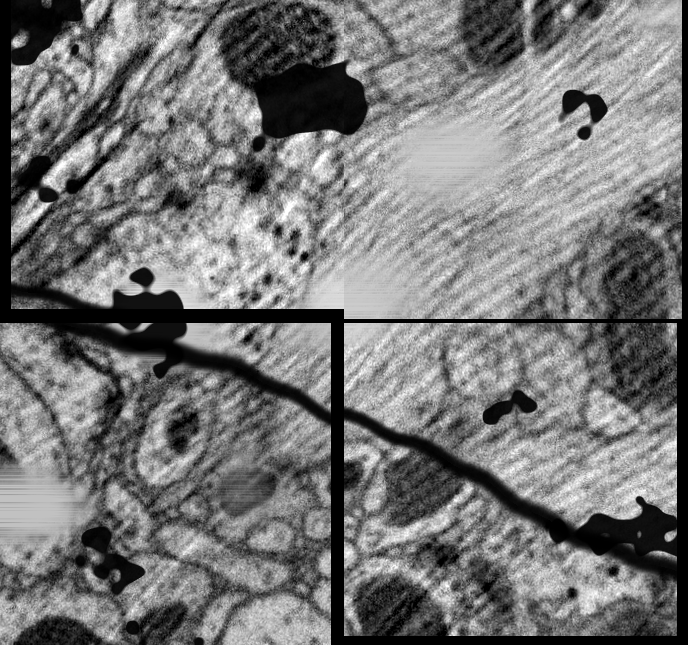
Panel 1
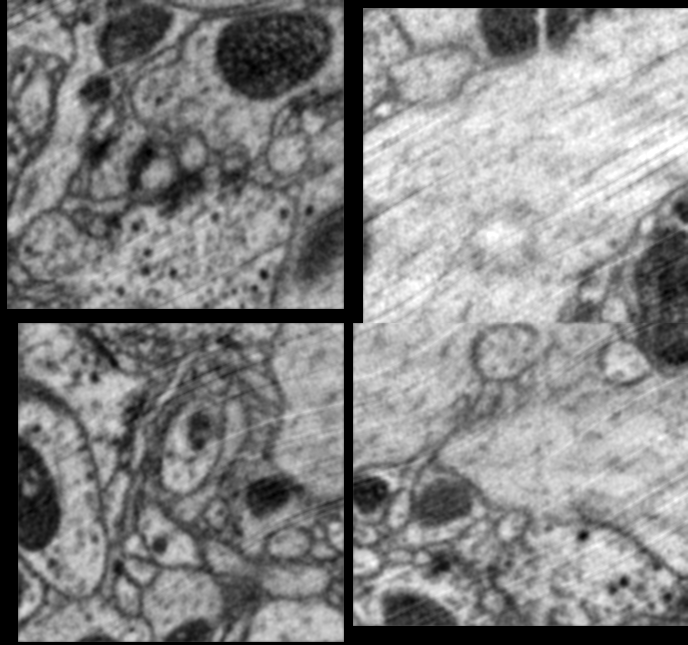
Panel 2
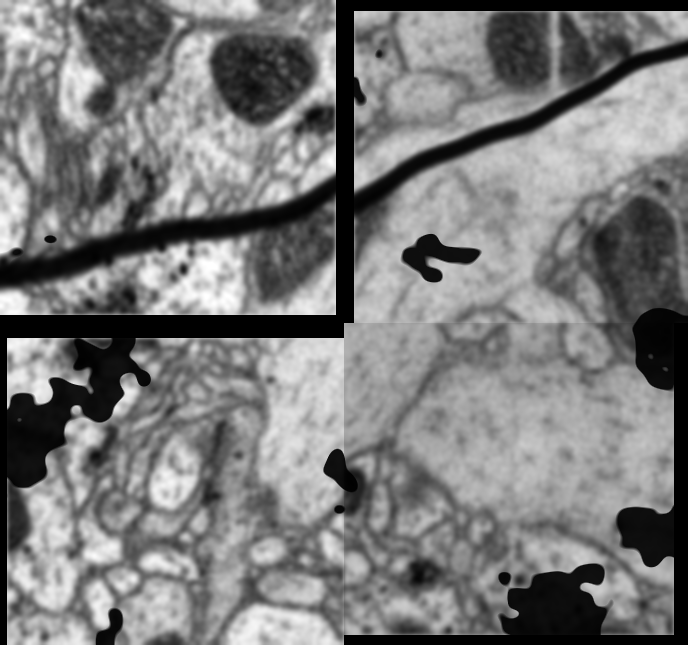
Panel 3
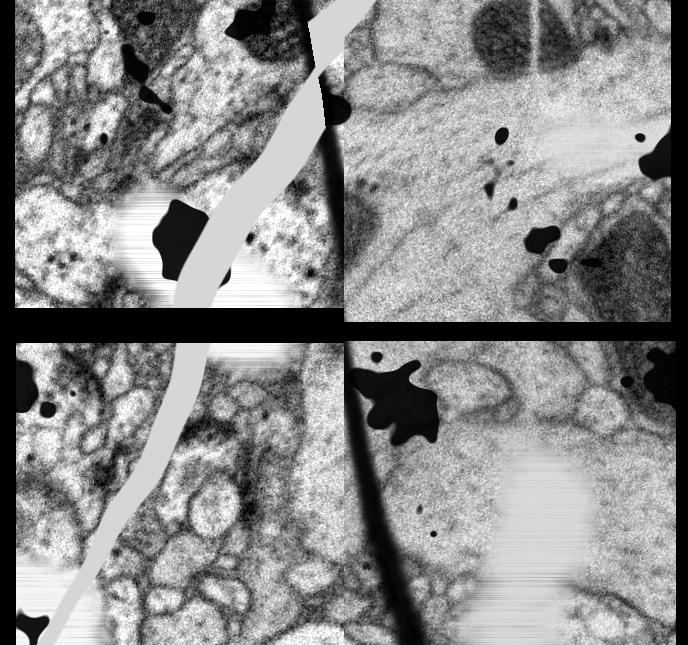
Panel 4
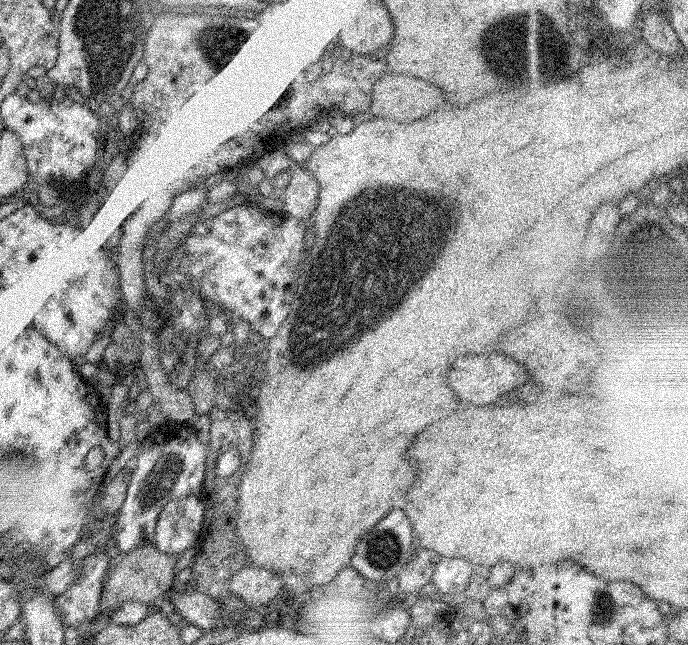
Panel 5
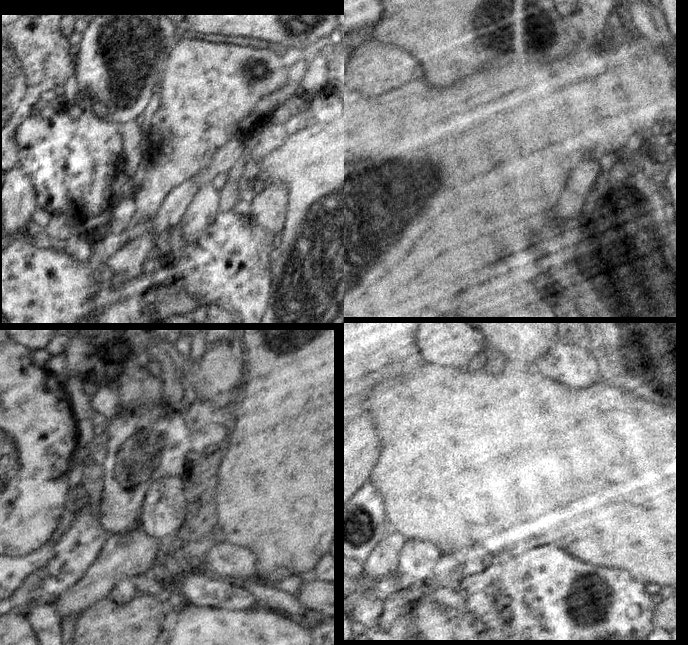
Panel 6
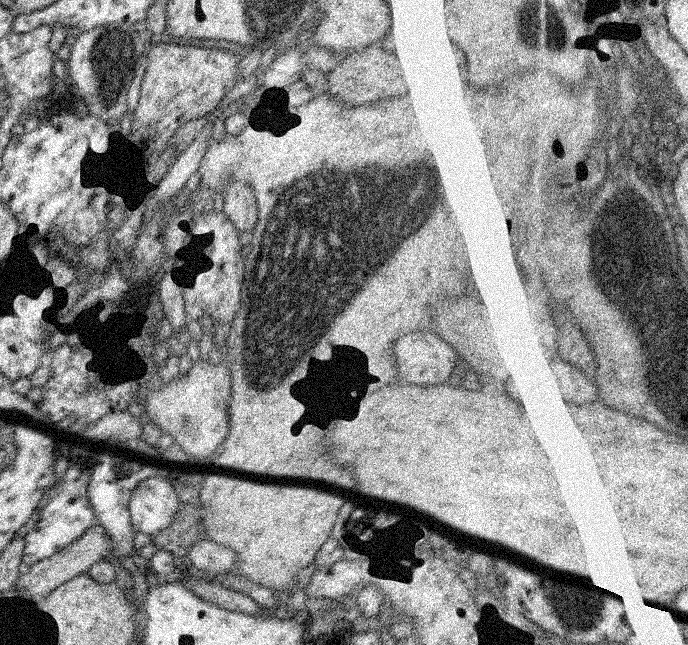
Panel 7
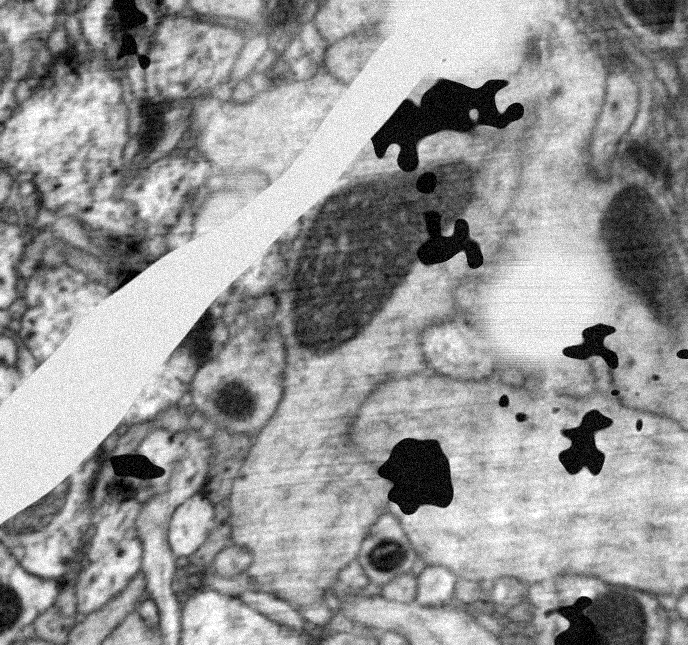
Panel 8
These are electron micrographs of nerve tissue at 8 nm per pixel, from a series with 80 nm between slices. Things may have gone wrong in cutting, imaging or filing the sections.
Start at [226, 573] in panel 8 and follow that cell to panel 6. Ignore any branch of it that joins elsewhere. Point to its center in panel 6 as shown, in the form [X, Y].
[229, 560]

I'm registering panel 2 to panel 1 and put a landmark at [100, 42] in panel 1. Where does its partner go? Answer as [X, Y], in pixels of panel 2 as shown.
[83, 21]

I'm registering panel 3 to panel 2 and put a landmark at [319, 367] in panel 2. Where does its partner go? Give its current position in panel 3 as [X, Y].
[308, 363]

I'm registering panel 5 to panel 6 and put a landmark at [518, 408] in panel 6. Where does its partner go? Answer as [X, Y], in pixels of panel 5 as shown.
[548, 429]

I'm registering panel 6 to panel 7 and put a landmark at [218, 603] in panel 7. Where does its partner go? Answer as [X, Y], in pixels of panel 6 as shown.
[226, 604]

